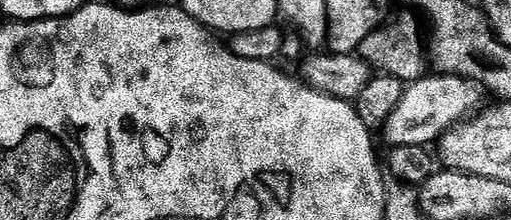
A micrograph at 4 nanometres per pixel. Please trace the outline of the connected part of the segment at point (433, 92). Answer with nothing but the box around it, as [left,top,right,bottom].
[381,74,481,148]

